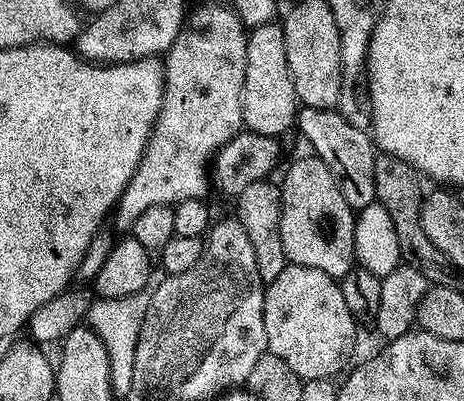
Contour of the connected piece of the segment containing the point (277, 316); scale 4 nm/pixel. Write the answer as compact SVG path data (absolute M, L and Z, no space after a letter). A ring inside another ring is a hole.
M286 264L277 279L266 285L263 328L267 332L268 353L279 356L291 372L310 382L333 378L346 369L345 361L353 350L359 324L343 301L338 279L319 272L319 268Z

